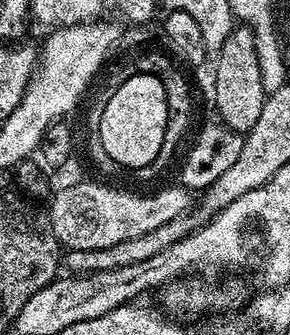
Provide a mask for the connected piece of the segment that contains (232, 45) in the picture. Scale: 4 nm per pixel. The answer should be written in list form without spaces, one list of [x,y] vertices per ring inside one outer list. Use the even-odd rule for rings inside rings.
[[[237,25],[226,38],[222,48],[215,57],[216,72],[214,74],[214,104],[217,119],[232,131],[245,135],[254,128],[262,116],[262,108],[268,91],[262,84],[262,74],[258,63],[256,34],[248,26]]]

